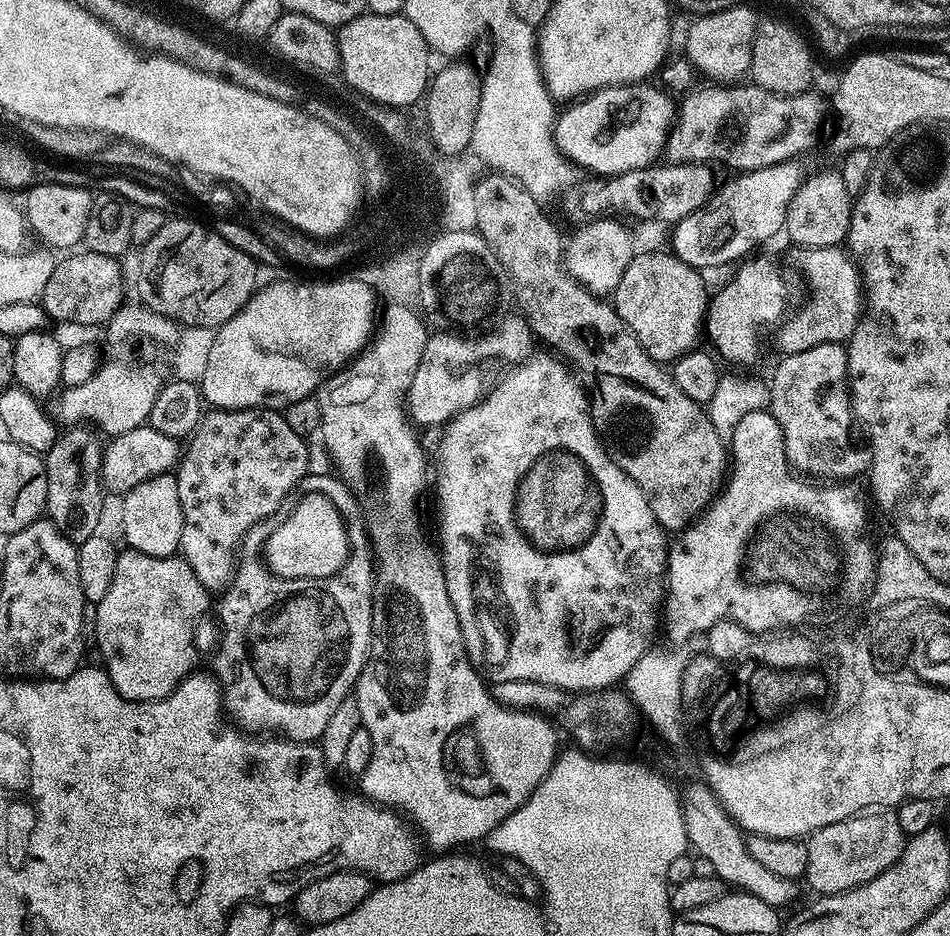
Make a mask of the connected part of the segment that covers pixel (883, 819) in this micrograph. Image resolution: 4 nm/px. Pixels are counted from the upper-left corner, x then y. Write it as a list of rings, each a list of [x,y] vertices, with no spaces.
[[[869,810],[842,822],[822,826],[807,837],[808,865],[804,876],[820,896],[833,896],[854,890],[882,874],[902,854],[906,837],[892,810]]]

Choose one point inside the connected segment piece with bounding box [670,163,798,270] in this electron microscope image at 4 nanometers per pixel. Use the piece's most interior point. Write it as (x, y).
(749, 211)

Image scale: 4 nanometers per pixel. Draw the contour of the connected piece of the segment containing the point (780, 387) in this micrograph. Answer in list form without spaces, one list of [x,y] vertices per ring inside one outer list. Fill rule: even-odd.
[[[843,343],[823,344],[798,354],[790,354],[781,359],[781,364],[772,372],[771,405],[772,416],[782,426],[784,453],[789,465],[801,477],[815,478],[820,482],[852,482],[855,476],[869,471],[872,454],[867,447],[852,445],[852,398],[848,395],[848,349]]]

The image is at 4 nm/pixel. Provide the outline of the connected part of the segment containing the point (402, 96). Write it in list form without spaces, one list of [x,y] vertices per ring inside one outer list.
[[[365,11],[363,16],[346,22],[344,27],[339,29],[336,41],[340,47],[340,72],[349,89],[376,101],[379,105],[387,105],[397,110],[404,110],[407,104],[419,105],[425,99],[430,83],[430,71],[428,72],[430,45],[428,39],[424,37],[424,32],[418,30],[418,26],[410,22],[407,16],[403,14],[387,16]]]

